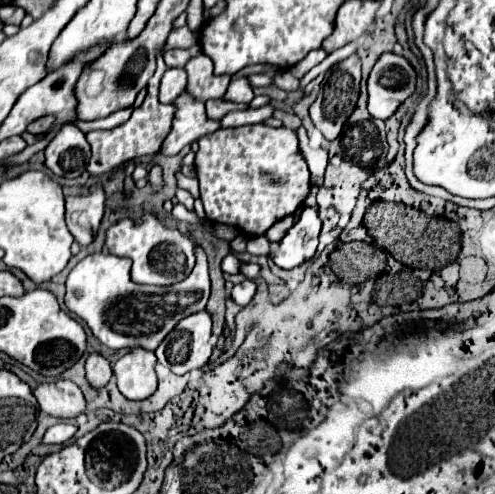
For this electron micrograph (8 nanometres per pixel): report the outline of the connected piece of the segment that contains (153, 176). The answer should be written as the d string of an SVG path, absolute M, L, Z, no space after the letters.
M152 164L152 168L150 168L150 186L152 186L154 192L162 190L162 186L164 186L164 180L162 180L162 168L160 168L158 164Z

